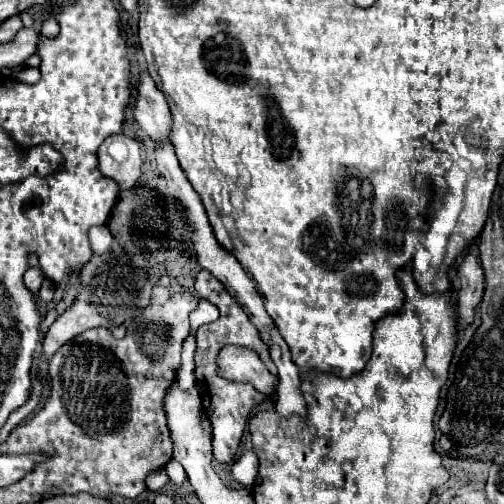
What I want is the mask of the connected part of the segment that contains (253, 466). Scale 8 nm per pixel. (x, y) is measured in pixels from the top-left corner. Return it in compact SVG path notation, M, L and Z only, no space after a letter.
M247 450L237 462L233 462L231 474L233 474L235 482L239 482L245 488L251 488L257 478L257 466L259 466L257 456L251 450Z

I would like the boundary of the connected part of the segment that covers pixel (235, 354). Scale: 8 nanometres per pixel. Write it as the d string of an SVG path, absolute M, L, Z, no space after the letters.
M225 346L219 352L217 362L221 368L221 376L227 376L229 380L235 380L235 382L251 382L255 388L269 390L275 398L277 376L273 376L265 368L265 364L259 360L255 350Z

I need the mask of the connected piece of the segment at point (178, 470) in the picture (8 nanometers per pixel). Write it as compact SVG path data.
M171 460L171 462L165 466L165 470L167 470L167 476L169 476L169 480L171 480L173 484L177 484L177 486L181 486L181 484L187 480L187 476L185 476L185 470L181 468L181 464L179 464L177 460Z

